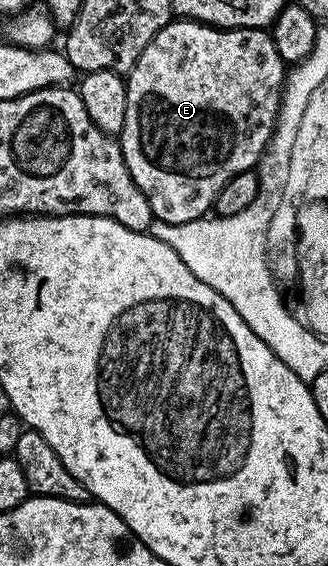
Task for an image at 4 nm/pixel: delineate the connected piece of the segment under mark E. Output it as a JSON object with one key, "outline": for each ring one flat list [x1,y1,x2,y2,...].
{"outline":[[175,18,154,40,140,53,136,65,125,76,126,100,128,113,124,113,124,129,120,136,122,156,128,165,128,173,132,181,144,193,148,205,152,209,155,220,160,223,187,223,193,219,201,219,213,208,216,197,236,173,244,173,257,168,266,154,266,146,274,135,274,126,278,123,278,110,282,104,282,88,286,82,288,71,284,66,280,53,276,53,271,32,256,27,212,27,208,23,197,23,195,19]]}

